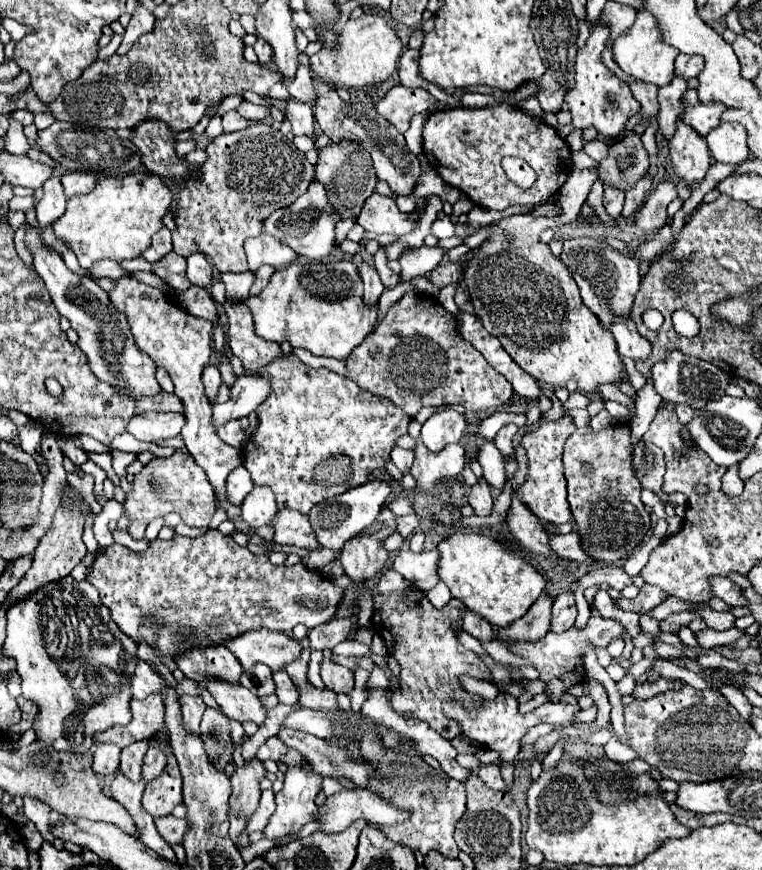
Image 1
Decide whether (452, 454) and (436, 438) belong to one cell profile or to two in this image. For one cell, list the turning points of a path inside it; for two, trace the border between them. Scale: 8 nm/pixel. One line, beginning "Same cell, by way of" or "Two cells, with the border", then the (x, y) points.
Two cells, with the border (419, 441), (423, 442), (425, 444), (425, 447), (427, 447), (429, 451), (434, 452), (442, 451), (448, 444), (461, 442)

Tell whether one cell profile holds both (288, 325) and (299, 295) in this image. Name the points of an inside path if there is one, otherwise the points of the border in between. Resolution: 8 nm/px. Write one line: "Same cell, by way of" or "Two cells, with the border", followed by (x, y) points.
Same cell, by way of (302, 317)

